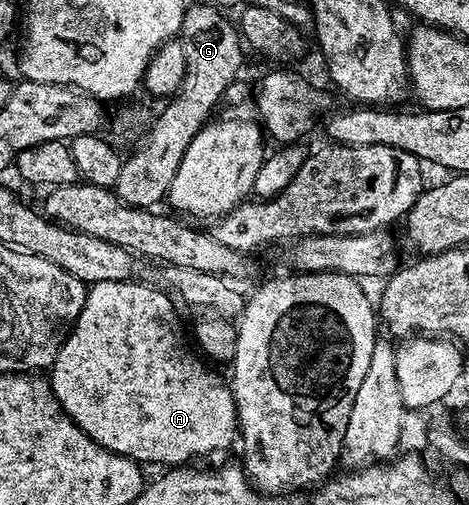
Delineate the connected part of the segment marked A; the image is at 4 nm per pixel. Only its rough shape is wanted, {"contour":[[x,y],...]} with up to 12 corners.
{"contour":[[86,289],[48,369],[88,438],[143,466],[235,439],[225,379],[186,364],[173,299]]}

